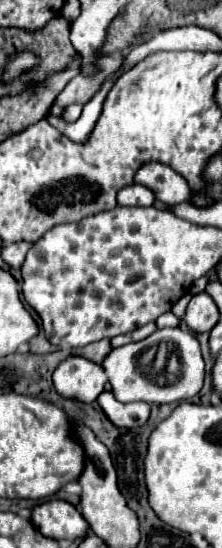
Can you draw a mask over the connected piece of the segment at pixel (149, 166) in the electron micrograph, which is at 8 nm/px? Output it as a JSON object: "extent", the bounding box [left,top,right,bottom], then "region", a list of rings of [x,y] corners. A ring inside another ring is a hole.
{"extent":[134,163,190,205],"region":[[[146,163],[136,175],[134,183],[150,187],[154,191],[154,197],[166,205],[186,203],[190,199],[190,187],[182,175],[178,175],[168,165],[160,163]]]}

